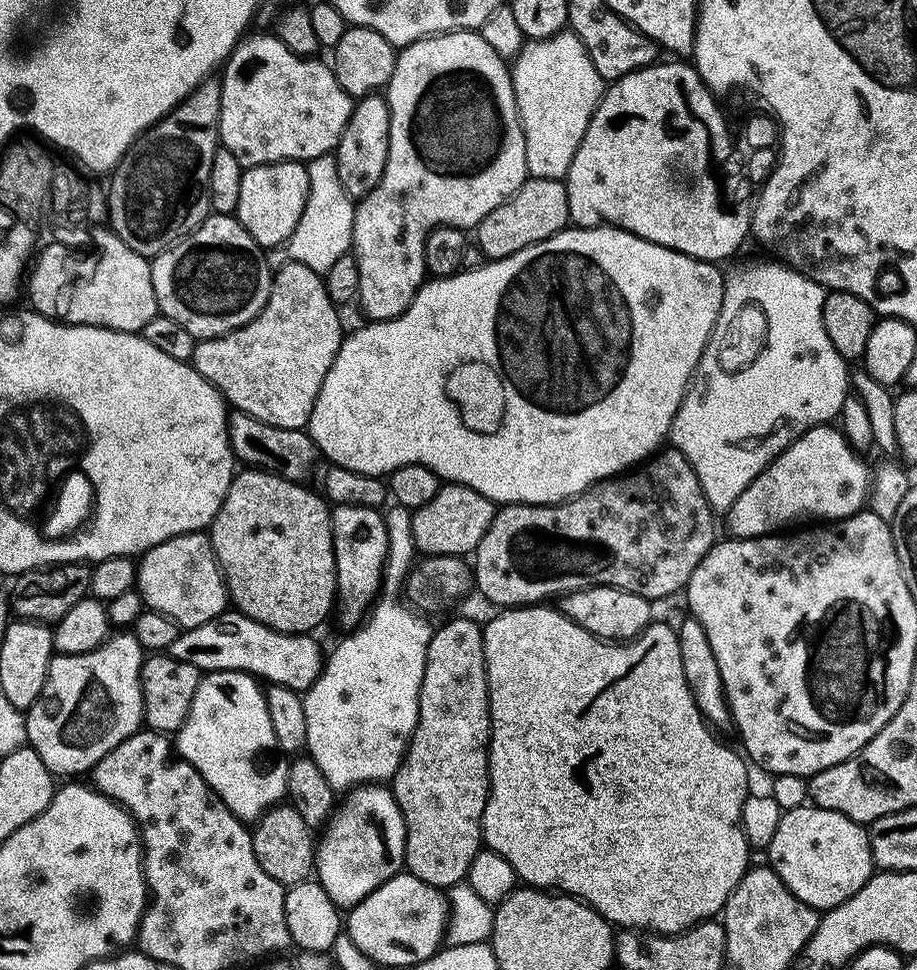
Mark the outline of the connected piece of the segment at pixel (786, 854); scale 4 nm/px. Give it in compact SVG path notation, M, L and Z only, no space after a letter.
M805 806L798 810L786 812L782 822L778 822L778 834L774 834L767 841L767 844L767 867L775 870L778 878L782 878L782 882L786 882L788 888L798 890L798 895L802 900L809 902L849 900L854 898L854 894L858 894L858 890L862 890L868 885L874 875L869 829L834 810Z

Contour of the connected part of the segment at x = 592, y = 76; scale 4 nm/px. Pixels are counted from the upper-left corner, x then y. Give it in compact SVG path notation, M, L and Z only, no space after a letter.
M565 30L549 40L533 40L523 45L516 64L511 65L512 81L516 91L516 101L520 111L522 130L526 134L526 158L528 159L528 175L533 180L567 181L570 166L574 166L574 158L586 138L586 130L590 130L590 122L604 101L606 81L594 66L588 53L588 45L572 33Z

